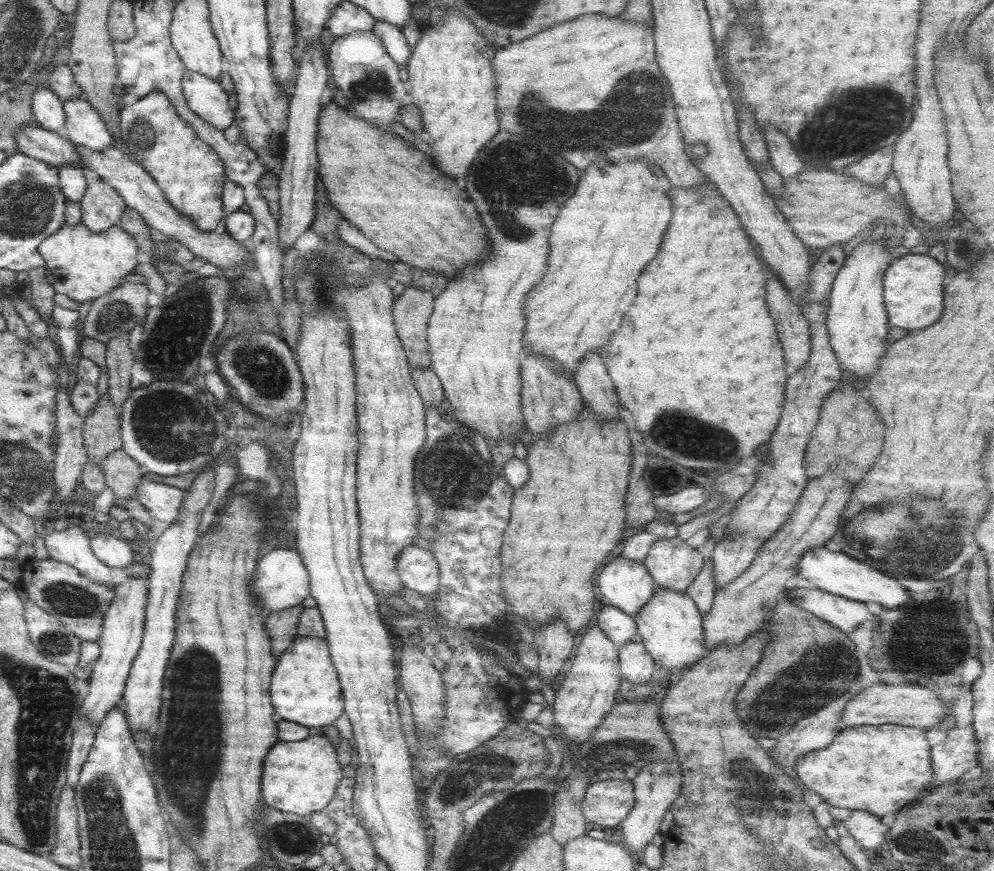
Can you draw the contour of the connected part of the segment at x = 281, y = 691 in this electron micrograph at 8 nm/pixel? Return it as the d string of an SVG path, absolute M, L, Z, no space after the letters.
M297 638L293 644L277 658L277 666L269 682L269 700L275 712L275 740L279 742L299 742L313 734L313 728L323 728L333 724L343 714L341 686L337 672L329 658L329 648L325 640L317 638Z

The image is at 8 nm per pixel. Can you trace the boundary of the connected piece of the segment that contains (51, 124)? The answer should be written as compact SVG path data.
M39 88L31 96L31 118L35 126L61 134L63 124L65 124L63 100L59 100L49 88Z

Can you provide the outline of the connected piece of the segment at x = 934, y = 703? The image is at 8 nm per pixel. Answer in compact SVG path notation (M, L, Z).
M877 684L861 690L843 708L843 728L845 726L879 726L879 724L905 724L909 728L931 730L939 726L947 716L945 698L937 698L935 692L911 686L911 684Z

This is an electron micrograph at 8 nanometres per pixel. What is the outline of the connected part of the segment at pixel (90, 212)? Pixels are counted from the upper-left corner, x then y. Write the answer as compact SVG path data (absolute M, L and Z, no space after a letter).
M95 178L87 182L87 190L79 204L81 204L81 226L85 226L93 234L117 226L119 218L127 208L123 198L109 184Z

